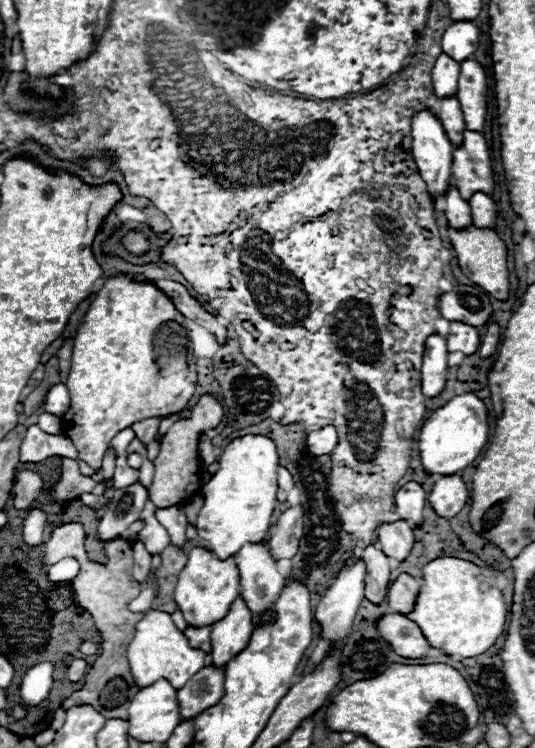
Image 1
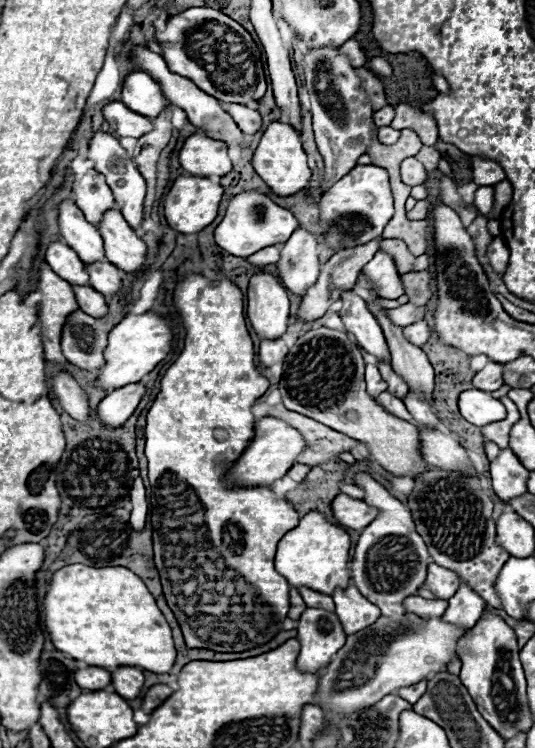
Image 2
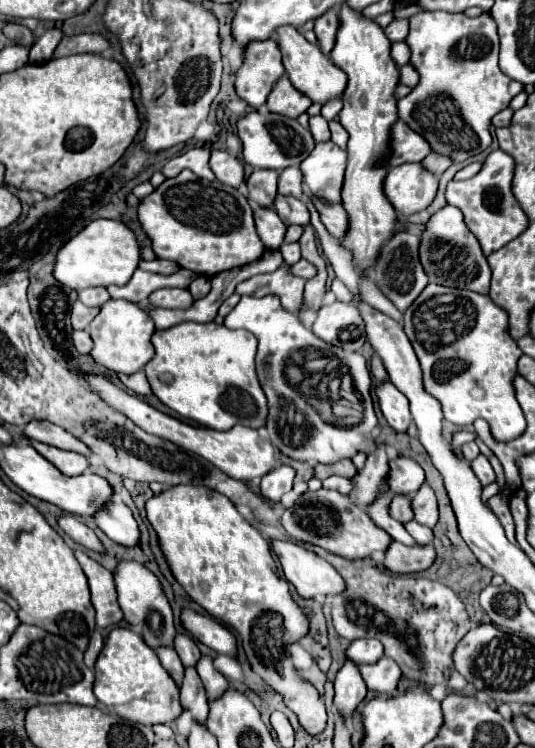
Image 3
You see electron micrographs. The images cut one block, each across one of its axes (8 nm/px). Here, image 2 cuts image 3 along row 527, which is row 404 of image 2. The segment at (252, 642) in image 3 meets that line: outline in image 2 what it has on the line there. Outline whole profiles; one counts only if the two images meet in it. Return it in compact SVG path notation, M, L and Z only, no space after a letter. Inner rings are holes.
M216 272L212 278L206 278L202 274L188 274L182 278L176 288L174 288L174 306L178 310L178 316L182 318L182 326L186 330L184 338L184 350L180 352L178 360L164 372L160 380L160 392L152 404L152 408L146 414L146 458L148 458L148 478L150 478L150 488L152 488L152 498L150 498L150 522L154 530L154 562L160 572L160 580L164 586L164 596L168 606L172 608L186 646L188 648L210 648L214 652L244 652L250 648L256 648L258 644L268 642L282 630L282 620L288 614L290 600L288 600L288 582L274 570L274 554L280 538L296 528L300 516L298 512L282 498L276 498L270 488L260 486L260 488L228 488L224 484L224 472L234 464L234 460L244 452L248 442L252 440L254 432L254 416L250 412L252 404L256 398L260 398L268 390L268 380L260 374L260 370L254 364L254 344L248 334L246 322L244 322L244 296L240 288L222 272Z

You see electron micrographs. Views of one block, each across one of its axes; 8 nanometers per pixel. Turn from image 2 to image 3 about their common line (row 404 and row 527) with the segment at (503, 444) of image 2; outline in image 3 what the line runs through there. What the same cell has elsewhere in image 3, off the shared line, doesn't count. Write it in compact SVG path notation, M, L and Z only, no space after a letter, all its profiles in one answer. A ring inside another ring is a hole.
M500 492L500 494L492 496L488 500L488 506L500 518L500 522L502 522L502 526L506 530L508 540L510 542L516 542L516 536L514 536L514 520L512 520L512 514L510 514L510 508L508 508L508 494L506 492Z

